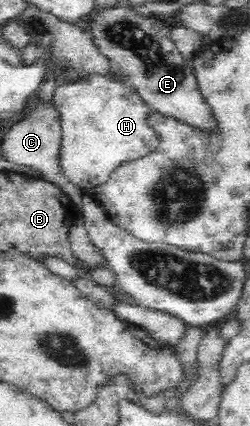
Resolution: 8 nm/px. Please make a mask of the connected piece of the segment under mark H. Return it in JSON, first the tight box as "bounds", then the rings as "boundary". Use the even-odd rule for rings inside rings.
{"bounds":[52,74,160,197],"boundary":[[[92,74],[87,80],[57,87],[52,104],[58,110],[61,122],[62,144],[59,151],[61,172],[71,184],[79,186],[86,197],[94,196],[93,188],[105,183],[121,164],[158,150],[160,144],[158,134],[147,123],[151,110],[120,74],[109,76]]]}

